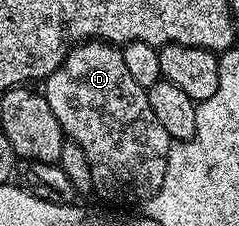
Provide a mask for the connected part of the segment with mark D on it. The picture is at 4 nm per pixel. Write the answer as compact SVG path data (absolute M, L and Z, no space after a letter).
M87 41L73 47L66 60L44 80L44 94L48 105L52 105L52 113L56 113L56 121L60 121L63 136L84 149L84 157L88 157L88 165L92 165L95 196L110 203L142 205L157 193L160 185L164 185L171 137L164 133L164 125L156 121L156 113L152 113L152 105L148 105L146 88L136 85L115 44Z

